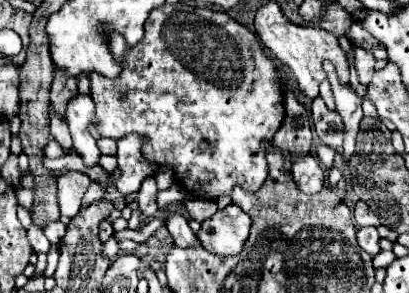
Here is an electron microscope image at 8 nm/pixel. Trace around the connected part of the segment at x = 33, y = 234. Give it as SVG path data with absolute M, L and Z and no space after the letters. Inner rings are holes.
M30 224L30 228L28 228L28 240L30 240L30 244L32 244L32 248L36 252L48 252L48 248L50 248L50 242L46 240L46 236L44 236L44 232L42 232L40 226Z

